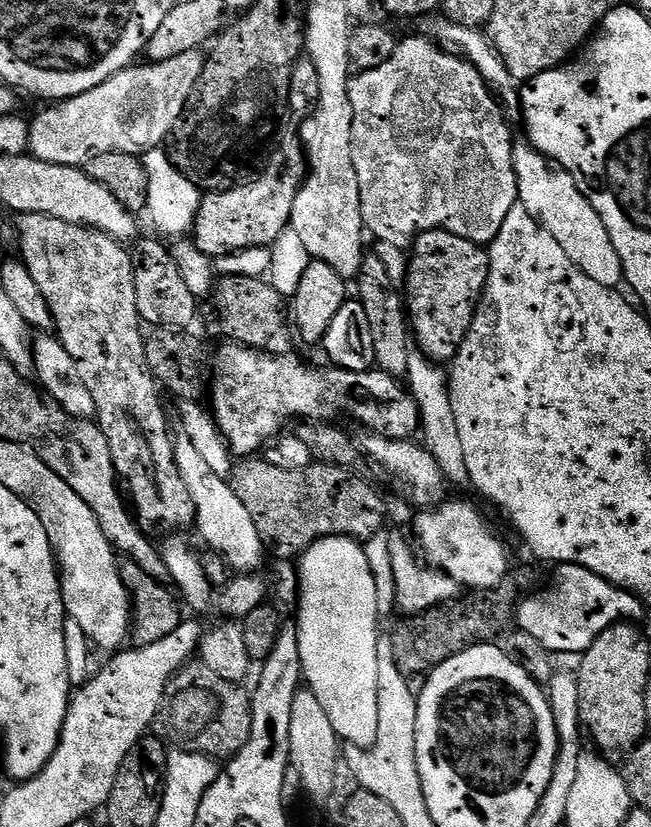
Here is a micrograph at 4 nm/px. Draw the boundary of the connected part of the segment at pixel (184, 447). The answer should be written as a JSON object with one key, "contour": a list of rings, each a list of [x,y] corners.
{"contour":[[[179,433],[174,440],[173,448],[175,450],[175,464],[178,466],[182,480],[187,486],[187,490],[190,492],[191,500],[195,504],[196,510],[196,522],[194,525],[195,531],[200,531],[200,536],[221,556],[223,563],[227,565],[229,569],[235,570],[237,573],[255,573],[259,564],[266,559],[266,551],[264,549],[264,543],[262,538],[258,536],[257,527],[254,526],[254,521],[246,511],[243,503],[236,496],[231,483],[223,476],[215,473],[207,461],[203,460],[202,454],[198,453],[190,438],[186,438],[183,433]]]}

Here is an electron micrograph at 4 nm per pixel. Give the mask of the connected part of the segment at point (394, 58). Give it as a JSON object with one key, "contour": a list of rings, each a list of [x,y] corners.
{"contour":[[[408,36],[405,40],[403,37],[387,62],[382,62],[382,66],[374,70],[356,72],[348,82],[350,106],[354,110],[352,157],[354,158],[354,174],[358,174],[358,194],[364,227],[369,233],[372,231],[381,240],[382,245],[392,245],[403,250],[407,249],[417,236],[435,228],[441,228],[450,234],[458,234],[458,238],[466,238],[475,244],[488,246],[500,233],[502,222],[506,222],[506,214],[510,214],[511,208],[518,201],[519,182],[515,176],[514,154],[512,153],[514,136],[508,129],[506,118],[508,116],[500,100],[494,95],[492,88],[472,61],[445,51],[435,39],[425,36]]]}

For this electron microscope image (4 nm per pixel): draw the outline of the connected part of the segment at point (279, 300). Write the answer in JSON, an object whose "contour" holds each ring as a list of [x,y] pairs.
{"contour":[[[223,275],[216,288],[216,304],[221,315],[225,341],[243,344],[245,348],[264,350],[269,347],[271,340],[279,338],[280,331],[284,328],[286,298],[274,290],[271,282],[259,276]]]}

